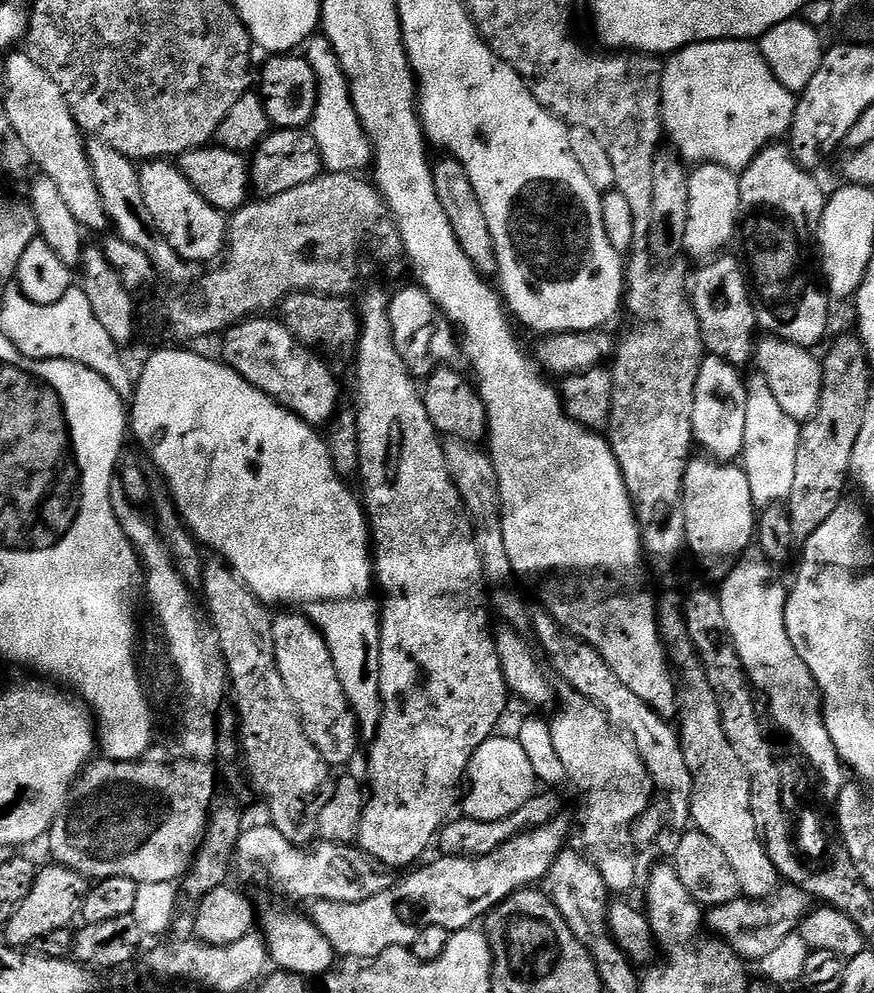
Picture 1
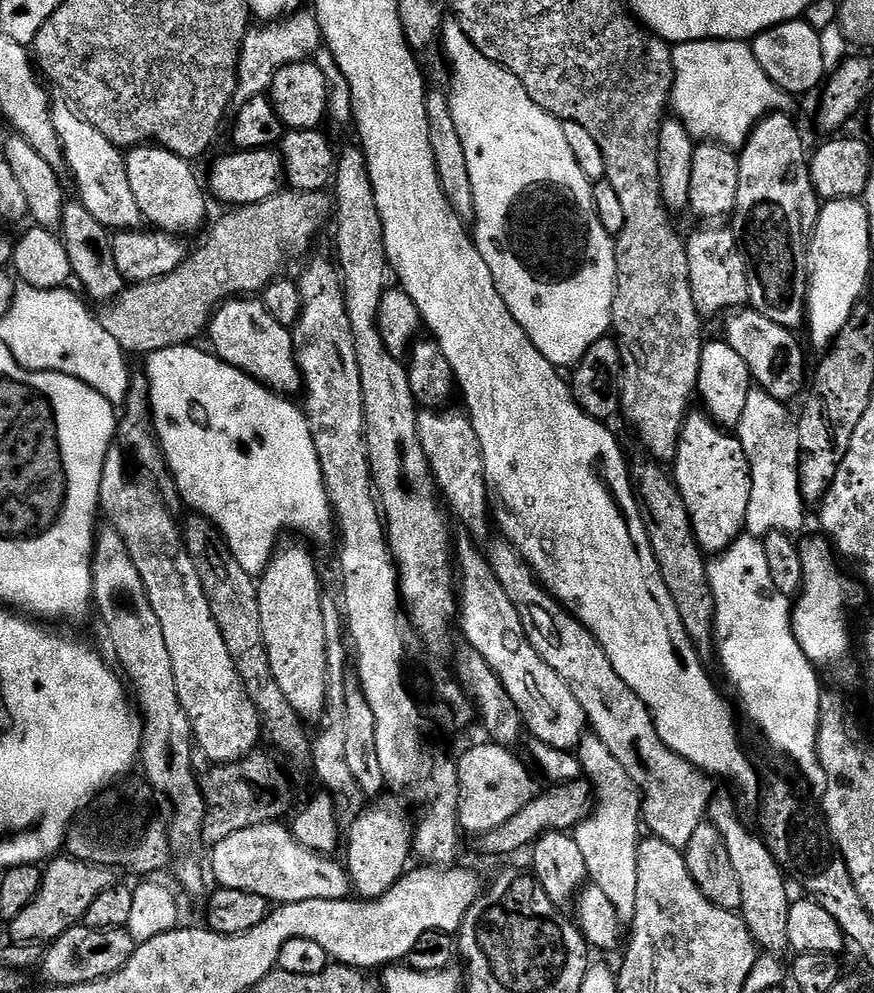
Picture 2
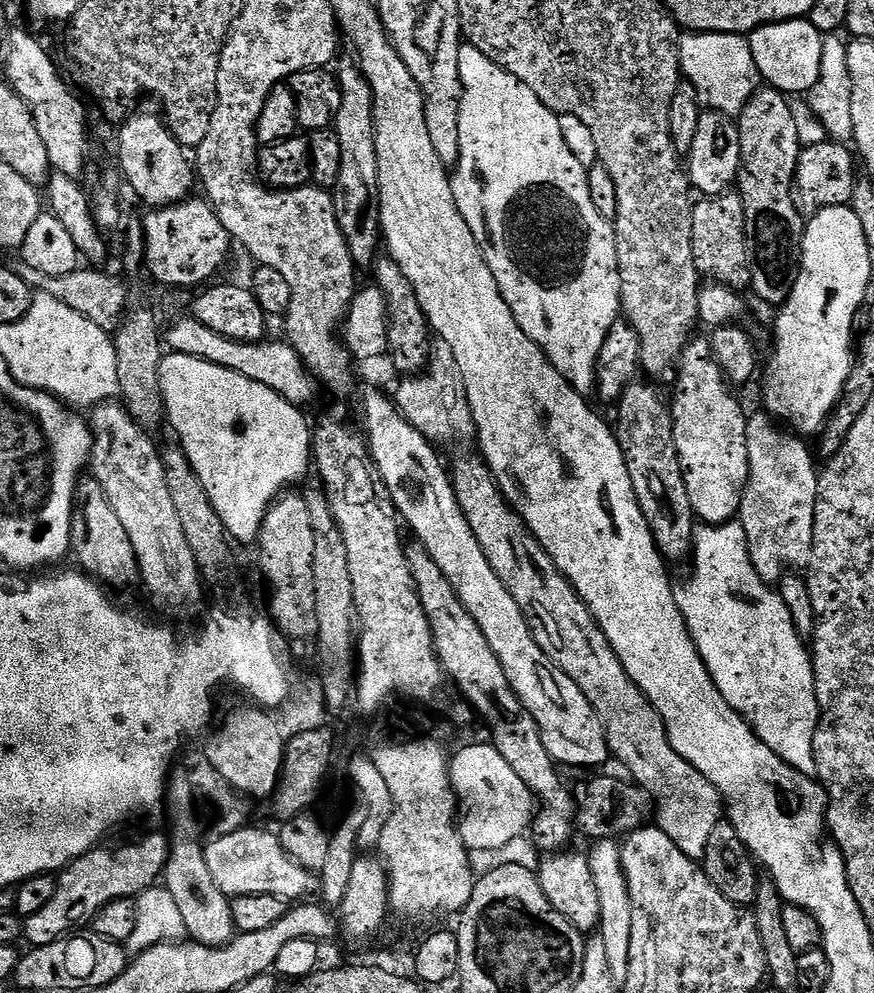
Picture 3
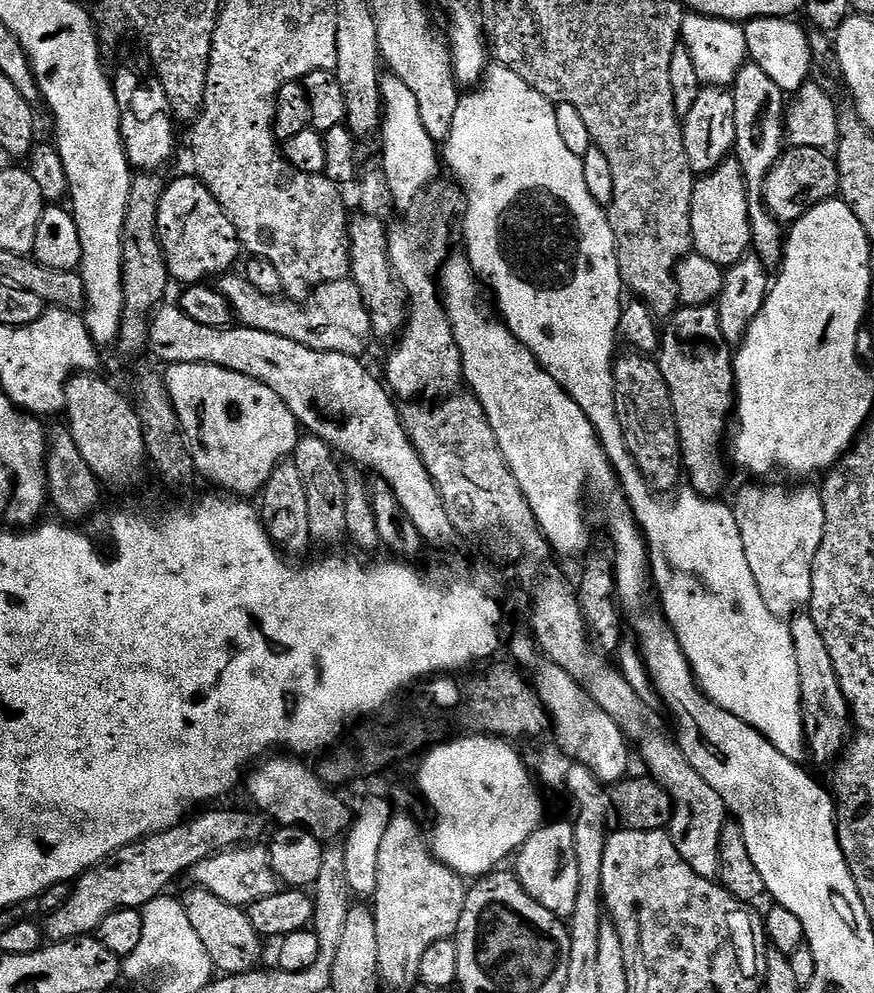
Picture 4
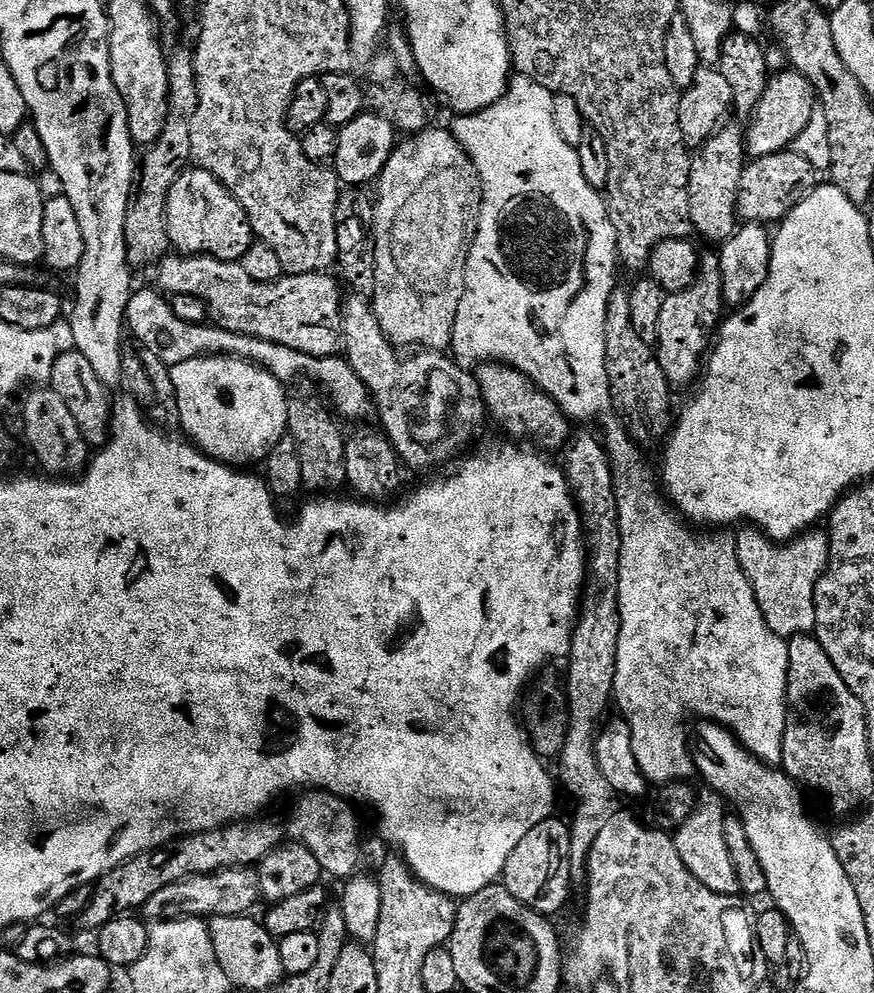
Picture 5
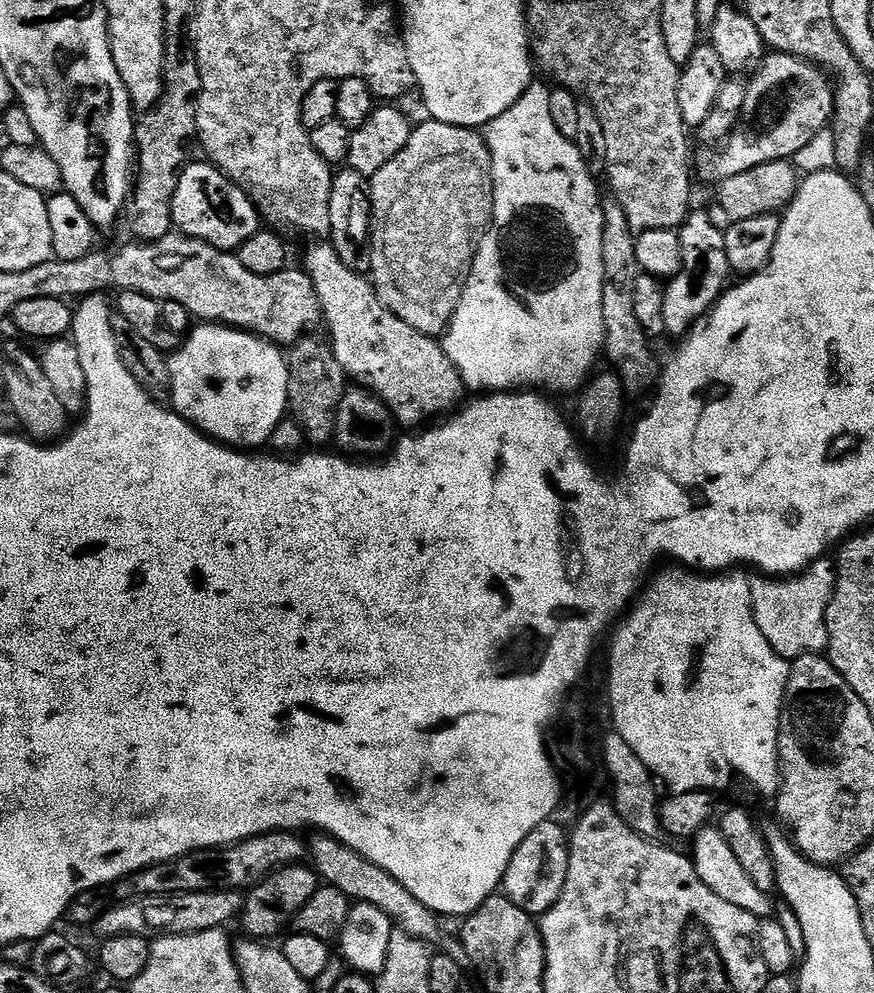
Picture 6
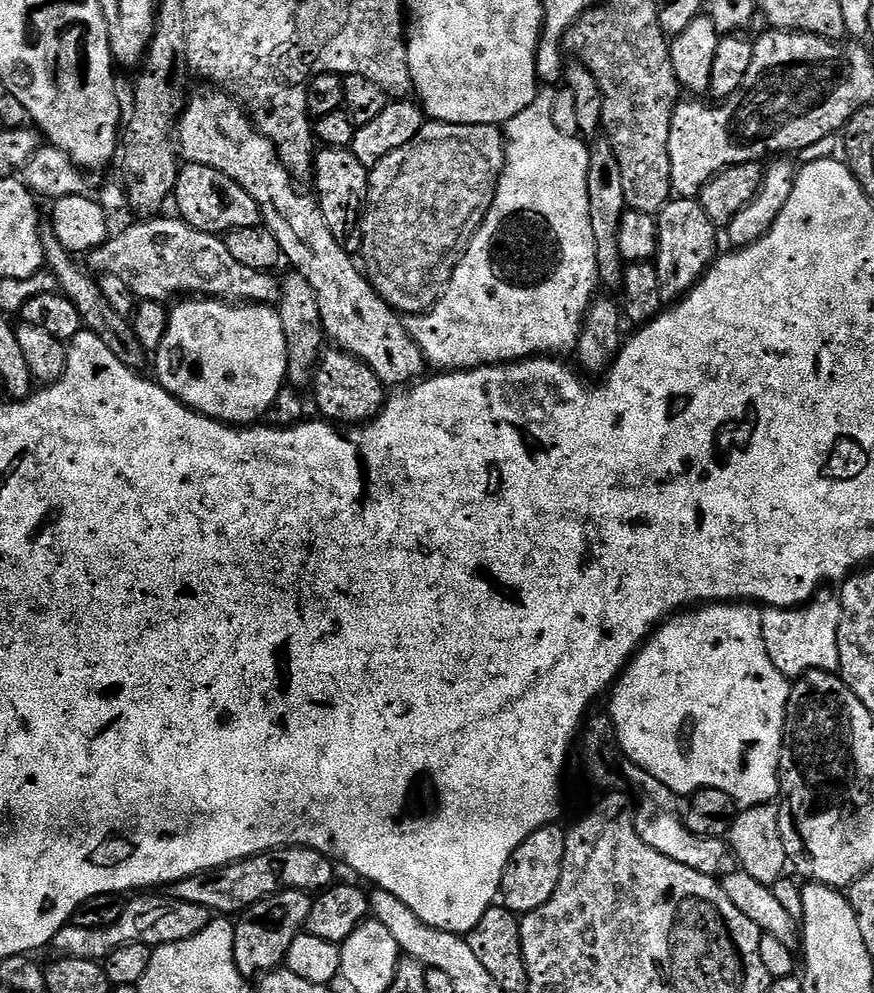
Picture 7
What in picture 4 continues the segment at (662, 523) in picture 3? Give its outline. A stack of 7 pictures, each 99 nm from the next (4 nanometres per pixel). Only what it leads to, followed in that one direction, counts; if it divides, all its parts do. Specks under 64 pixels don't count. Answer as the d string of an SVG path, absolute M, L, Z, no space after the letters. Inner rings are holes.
M628 350L625 356L617 355L612 365L614 378L614 402L618 422L622 422L622 435L626 437L626 446L630 446L630 454L634 454L634 462L638 462L638 470L646 478L651 488L657 493L668 494L672 487L675 489L682 480L682 461L680 459L680 439L678 426L674 418L674 410L670 402L670 390L666 386L666 378L662 378L662 370L655 359L643 356L643 351Z

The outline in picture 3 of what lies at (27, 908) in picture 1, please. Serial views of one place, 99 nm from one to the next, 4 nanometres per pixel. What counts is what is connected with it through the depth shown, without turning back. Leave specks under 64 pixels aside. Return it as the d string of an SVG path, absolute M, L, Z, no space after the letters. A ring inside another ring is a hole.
M152 832L141 844L124 844L121 848L97 846L80 856L56 876L54 898L23 921L22 936L34 948L41 948L55 940L91 925L94 914L115 900L130 900L141 896L147 888L157 887L168 861L170 840L167 835Z

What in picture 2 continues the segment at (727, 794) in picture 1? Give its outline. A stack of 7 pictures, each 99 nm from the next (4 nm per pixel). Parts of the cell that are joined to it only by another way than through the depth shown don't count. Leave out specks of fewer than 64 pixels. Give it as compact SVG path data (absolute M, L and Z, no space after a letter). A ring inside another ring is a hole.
M717 795L708 806L707 819L722 834L722 842L726 842L726 854L730 854L730 862L738 874L738 883L742 889L742 906L738 909L744 917L750 934L755 938L757 945L765 953L784 954L789 951L788 935L786 934L786 918L788 917L788 884L784 881L784 872L771 852L769 845L759 836L755 836L744 825L740 812L736 809L735 799Z

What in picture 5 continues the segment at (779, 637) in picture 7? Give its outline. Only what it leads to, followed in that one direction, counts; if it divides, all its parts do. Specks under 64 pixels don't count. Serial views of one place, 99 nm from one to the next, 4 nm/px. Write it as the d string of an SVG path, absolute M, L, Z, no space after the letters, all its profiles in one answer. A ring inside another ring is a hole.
M755 526L743 527L734 536L738 562L758 598L758 606L766 618L766 626L785 638L806 636L816 631L814 594L818 582L828 569L828 534L824 530L809 530L797 536L787 546L769 540Z

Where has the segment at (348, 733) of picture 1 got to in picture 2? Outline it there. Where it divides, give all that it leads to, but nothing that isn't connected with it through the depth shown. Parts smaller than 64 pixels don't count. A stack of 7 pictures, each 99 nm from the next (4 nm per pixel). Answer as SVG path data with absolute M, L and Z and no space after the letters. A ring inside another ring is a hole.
M288 544L277 547L272 553L272 561L264 569L258 580L258 614L262 618L262 638L266 642L266 654L270 658L270 668L278 686L282 686L282 694L294 706L294 710L305 721L311 722L325 715L328 707L328 663L326 662L326 622L322 614L322 593L320 593L320 572L316 569L316 560L312 557L312 552L308 548L303 548L300 544Z

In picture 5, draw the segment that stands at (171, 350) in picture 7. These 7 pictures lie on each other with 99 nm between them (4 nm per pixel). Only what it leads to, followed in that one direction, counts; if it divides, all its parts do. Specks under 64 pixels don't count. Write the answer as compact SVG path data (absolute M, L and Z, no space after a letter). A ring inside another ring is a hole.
M199 356L190 362L182 362L181 364L171 365L172 381L174 382L174 394L178 398L178 414L180 415L179 427L184 428L183 435L191 440L195 447L199 448L206 456L212 457L214 460L220 461L222 464L229 466L252 466L257 462L263 461L268 455L268 451L273 448L279 440L281 440L288 431L288 401L289 393L286 394L285 385L281 384L278 378L274 378L274 374L270 374L265 368L252 363L251 360L237 360L230 356Z

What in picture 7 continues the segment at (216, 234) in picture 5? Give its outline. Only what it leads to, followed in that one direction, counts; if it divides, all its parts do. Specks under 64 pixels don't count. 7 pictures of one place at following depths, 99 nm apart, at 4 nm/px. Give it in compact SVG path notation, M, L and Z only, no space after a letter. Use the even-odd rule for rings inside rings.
M185 163L178 174L176 191L174 193L174 205L178 211L179 219L185 220L190 226L194 226L203 232L227 234L260 224L260 207L234 178L226 178L222 170L214 170L210 166Z

